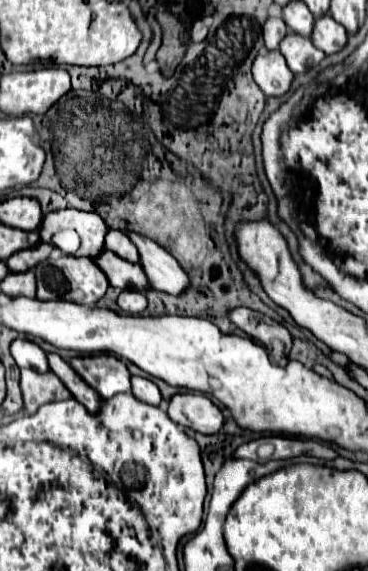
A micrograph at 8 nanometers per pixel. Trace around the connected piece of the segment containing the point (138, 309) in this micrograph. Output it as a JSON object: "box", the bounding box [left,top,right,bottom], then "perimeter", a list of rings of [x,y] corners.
{"box":[117,290,147,314],"perimeter":[[[127,290],[127,292],[121,292],[119,298],[117,298],[117,304],[123,312],[127,314],[141,314],[145,308],[147,308],[147,298],[145,294],[141,292],[133,292],[133,290]]]}

